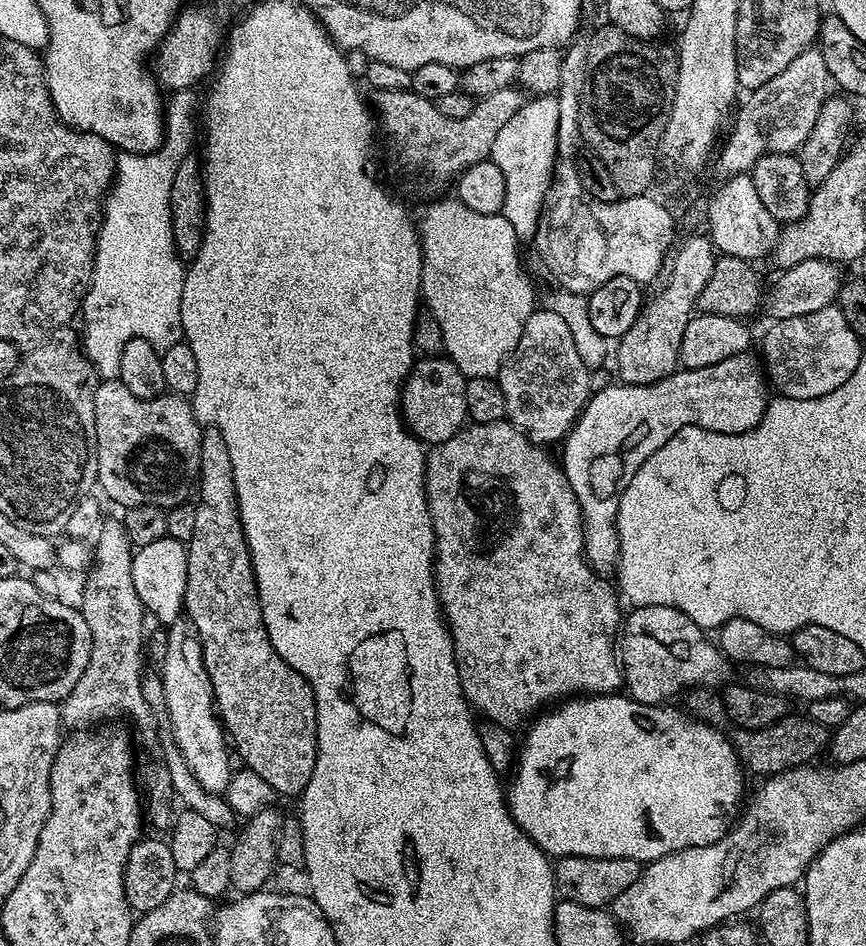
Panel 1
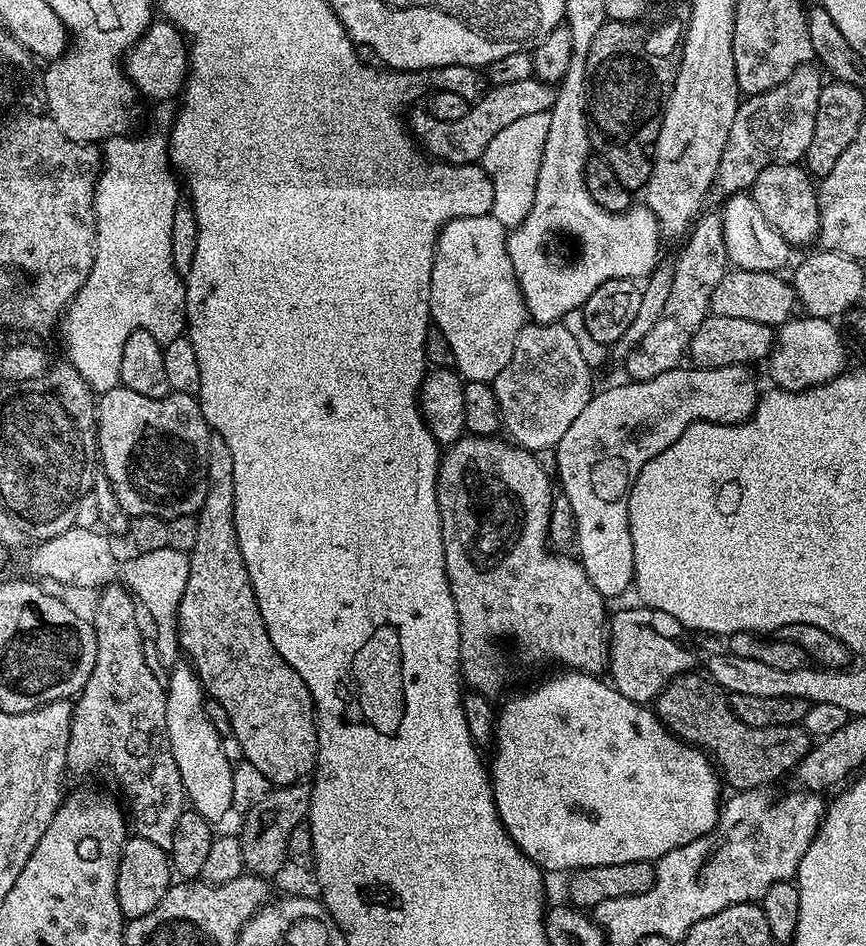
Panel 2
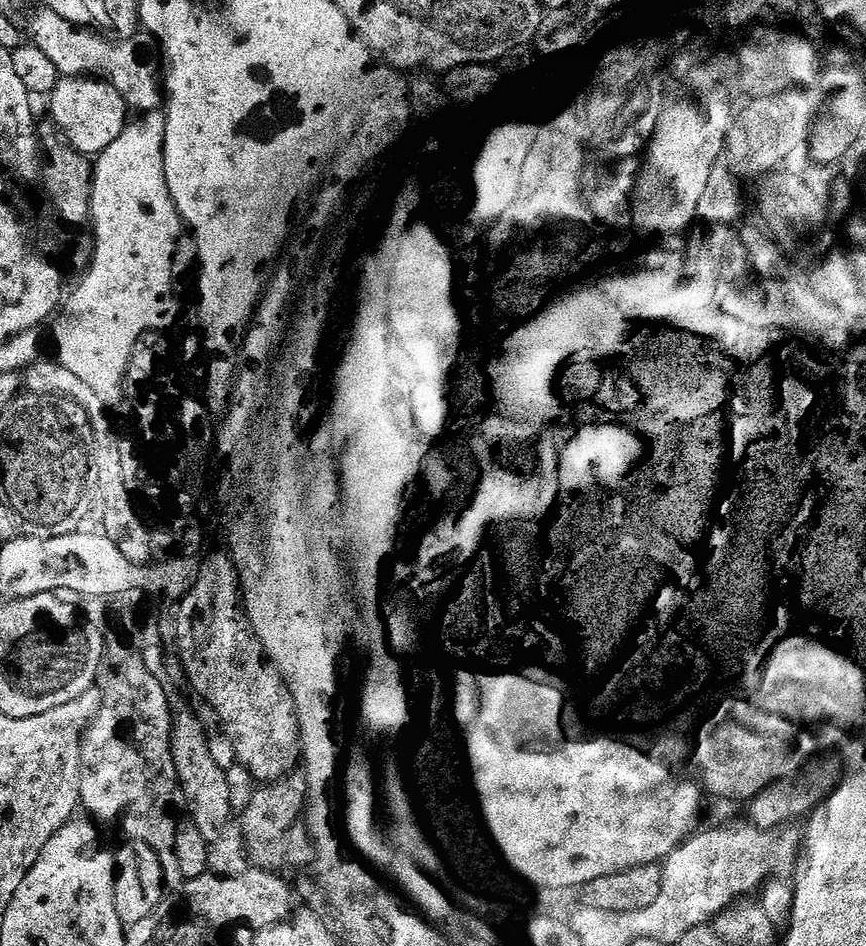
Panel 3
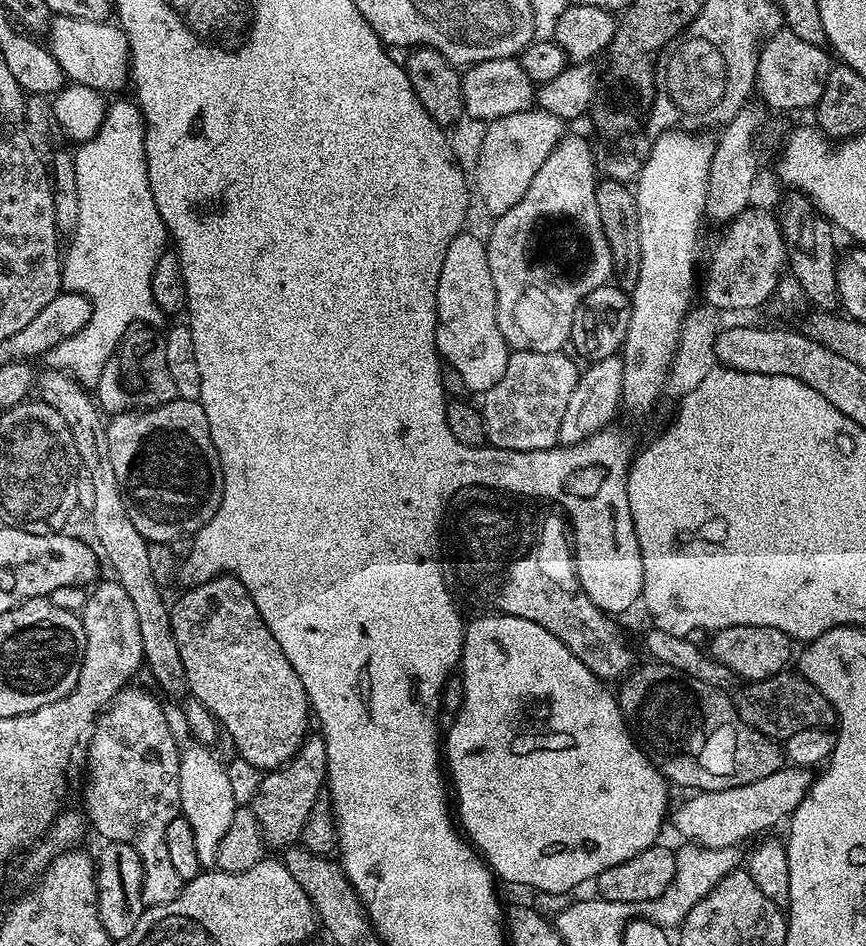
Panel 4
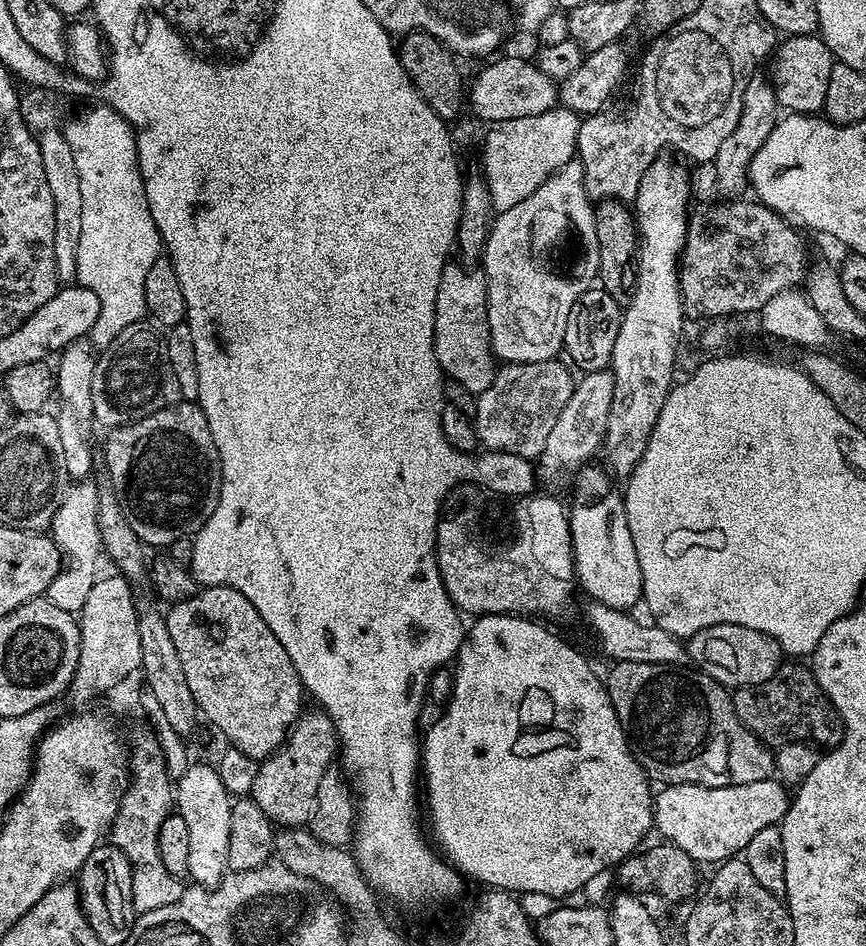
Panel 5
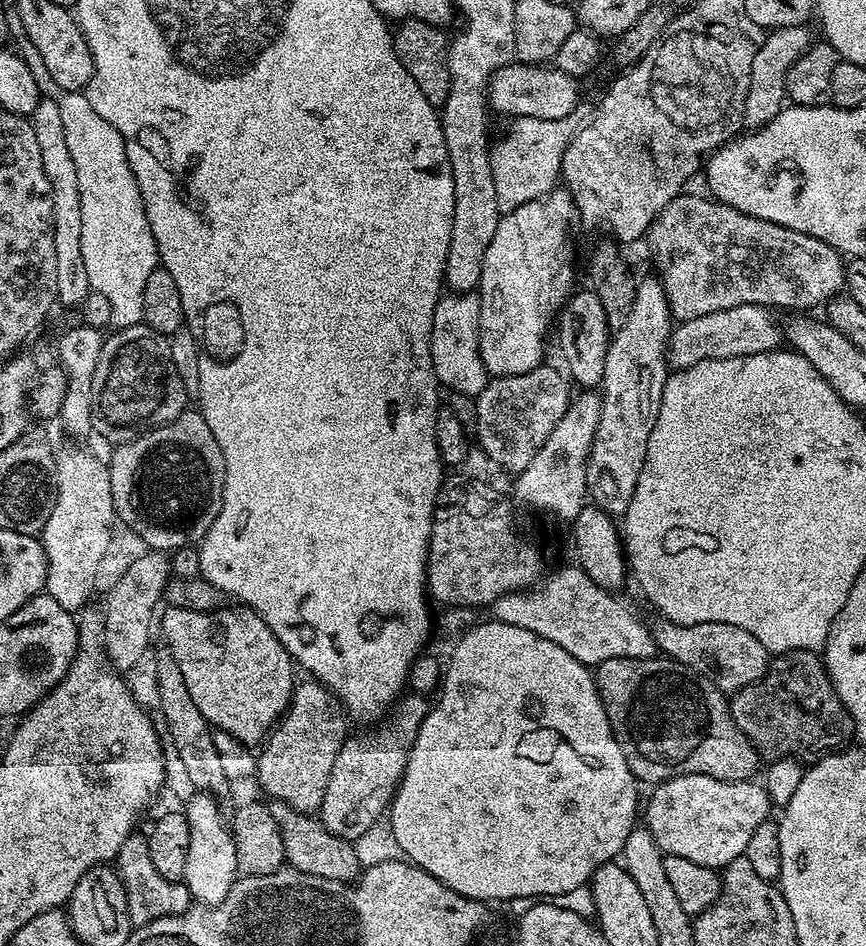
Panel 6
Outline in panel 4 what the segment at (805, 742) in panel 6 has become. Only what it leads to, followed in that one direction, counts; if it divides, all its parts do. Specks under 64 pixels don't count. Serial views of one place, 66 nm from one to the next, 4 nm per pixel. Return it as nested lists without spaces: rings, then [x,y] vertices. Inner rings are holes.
[[[785,670],[773,679],[744,682],[731,693],[737,712],[744,721],[759,732],[773,738],[787,738],[798,734],[798,730],[818,728],[825,724],[835,725],[838,717],[828,699],[810,681],[795,671]]]

